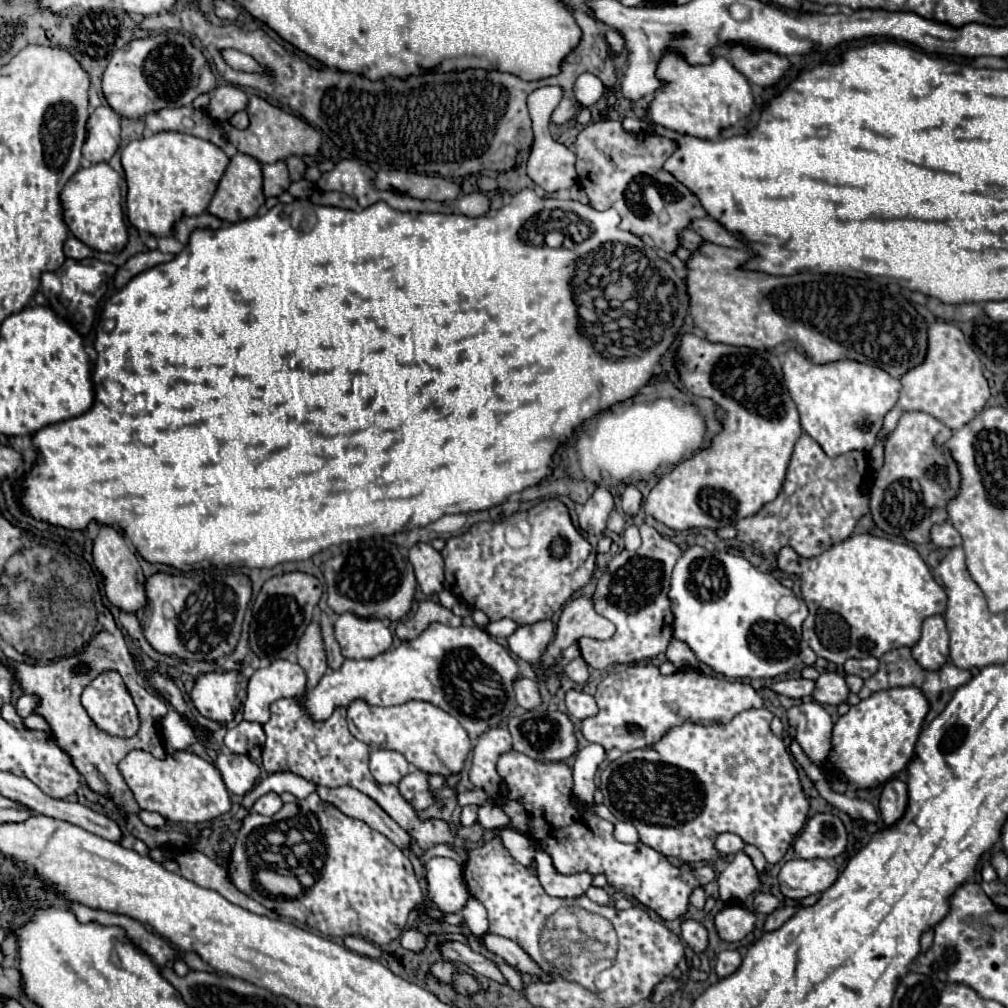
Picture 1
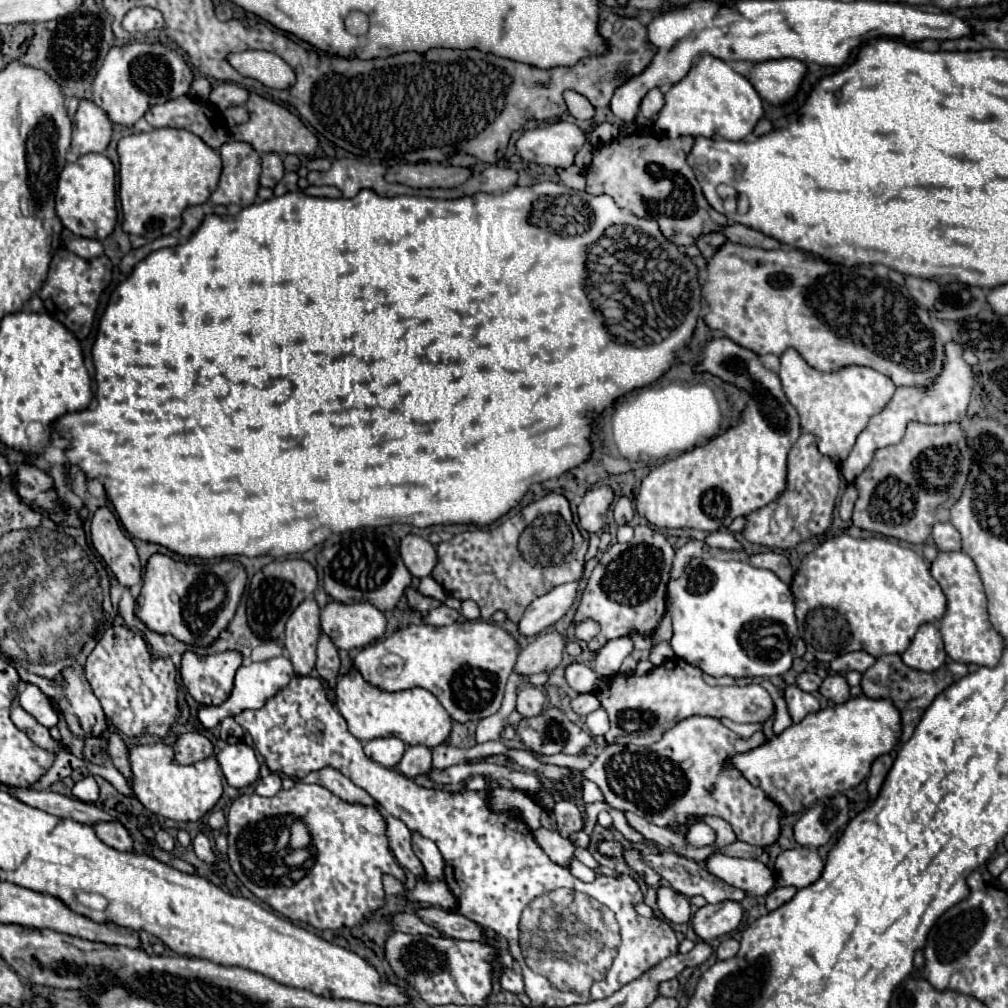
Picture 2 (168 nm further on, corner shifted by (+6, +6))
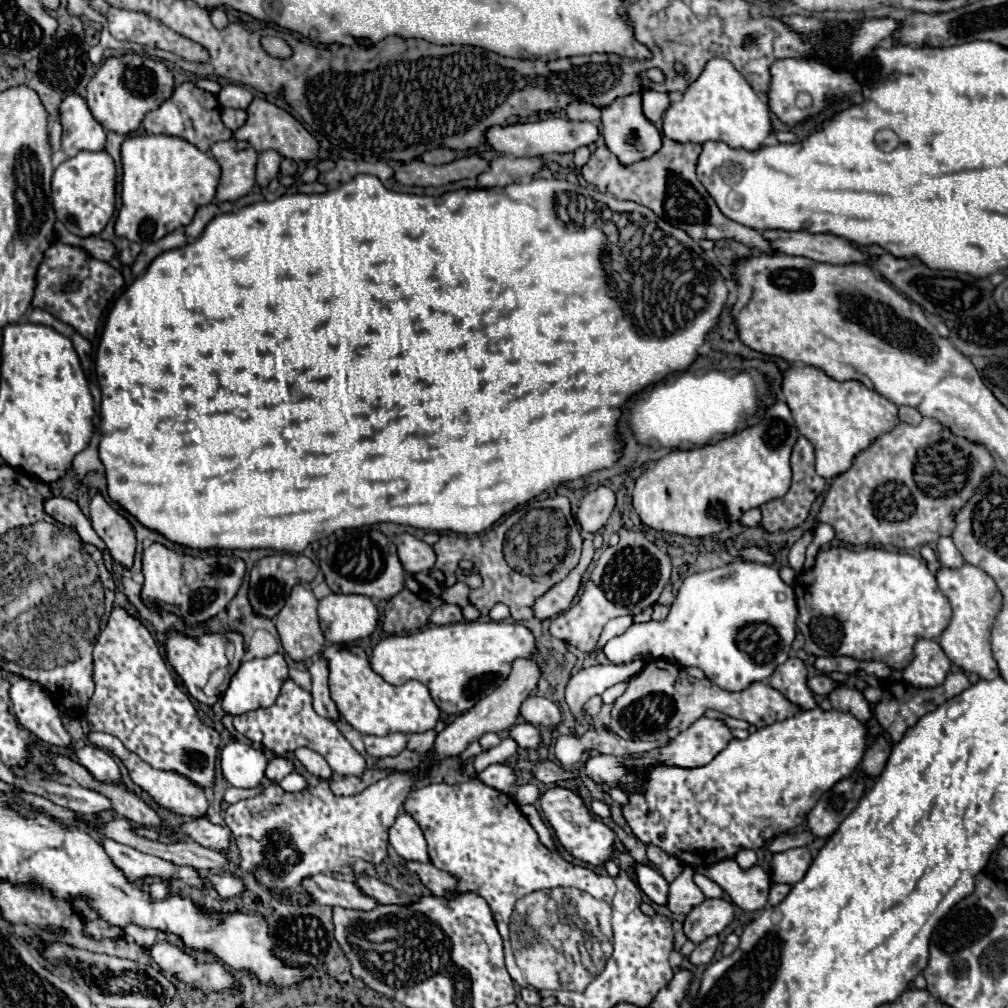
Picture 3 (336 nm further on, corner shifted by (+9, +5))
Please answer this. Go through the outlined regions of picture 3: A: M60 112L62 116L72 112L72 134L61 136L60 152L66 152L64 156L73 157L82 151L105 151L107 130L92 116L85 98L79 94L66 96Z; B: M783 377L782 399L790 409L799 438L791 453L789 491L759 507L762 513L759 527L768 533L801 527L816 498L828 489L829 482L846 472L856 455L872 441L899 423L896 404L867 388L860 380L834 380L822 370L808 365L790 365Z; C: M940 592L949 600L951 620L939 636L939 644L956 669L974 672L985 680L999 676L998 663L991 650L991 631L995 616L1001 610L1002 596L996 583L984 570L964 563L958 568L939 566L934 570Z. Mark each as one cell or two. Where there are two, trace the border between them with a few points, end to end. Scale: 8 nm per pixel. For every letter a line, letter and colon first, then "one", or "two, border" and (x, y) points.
A: one
B: two, border (799, 435), (803, 435), (813, 446), (814, 468), (828, 483)
C: one

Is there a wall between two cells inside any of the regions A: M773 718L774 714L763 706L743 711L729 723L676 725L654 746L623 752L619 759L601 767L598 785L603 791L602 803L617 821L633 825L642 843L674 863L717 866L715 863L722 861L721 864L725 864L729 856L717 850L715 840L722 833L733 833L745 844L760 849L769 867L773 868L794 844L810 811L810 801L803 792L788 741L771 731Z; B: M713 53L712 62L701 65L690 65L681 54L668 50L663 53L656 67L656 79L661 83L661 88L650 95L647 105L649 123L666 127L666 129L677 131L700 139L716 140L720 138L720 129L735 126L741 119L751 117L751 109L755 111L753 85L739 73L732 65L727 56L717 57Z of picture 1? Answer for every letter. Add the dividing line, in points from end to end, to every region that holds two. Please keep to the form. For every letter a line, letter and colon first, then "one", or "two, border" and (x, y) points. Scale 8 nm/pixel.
A: one
B: one

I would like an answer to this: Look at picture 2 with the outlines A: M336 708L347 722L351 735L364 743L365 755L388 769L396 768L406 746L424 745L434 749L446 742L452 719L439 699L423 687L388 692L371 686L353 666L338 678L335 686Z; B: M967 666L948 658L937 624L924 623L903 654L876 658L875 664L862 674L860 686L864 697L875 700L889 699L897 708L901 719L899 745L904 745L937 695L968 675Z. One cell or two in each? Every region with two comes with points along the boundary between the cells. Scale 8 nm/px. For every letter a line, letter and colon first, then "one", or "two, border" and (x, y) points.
A: two, border (364, 743), (370, 738), (397, 736), (406, 745)
B: two, border (900, 655), (900, 658), (908, 666), (924, 671), (935, 670), (948, 658)

